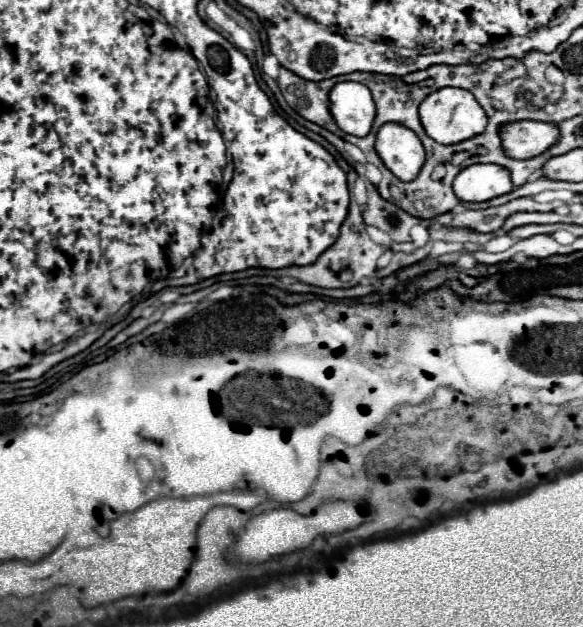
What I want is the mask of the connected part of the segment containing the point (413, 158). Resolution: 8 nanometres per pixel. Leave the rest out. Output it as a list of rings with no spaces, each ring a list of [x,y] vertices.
[[[387,122],[379,128],[375,150],[385,166],[403,182],[415,180],[425,164],[421,140],[413,130],[397,122]]]

